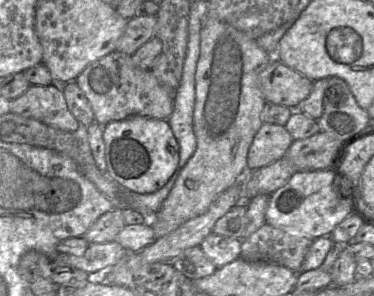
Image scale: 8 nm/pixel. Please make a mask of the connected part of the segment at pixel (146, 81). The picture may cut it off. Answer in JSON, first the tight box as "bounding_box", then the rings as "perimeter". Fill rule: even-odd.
{"bounding_box":[75,51,174,126],"perimeter":[[[113,51],[88,65],[75,82],[89,100],[95,122],[101,126],[132,116],[168,120],[174,110],[173,95],[160,84],[152,70],[137,67],[131,55],[119,51]]]}

